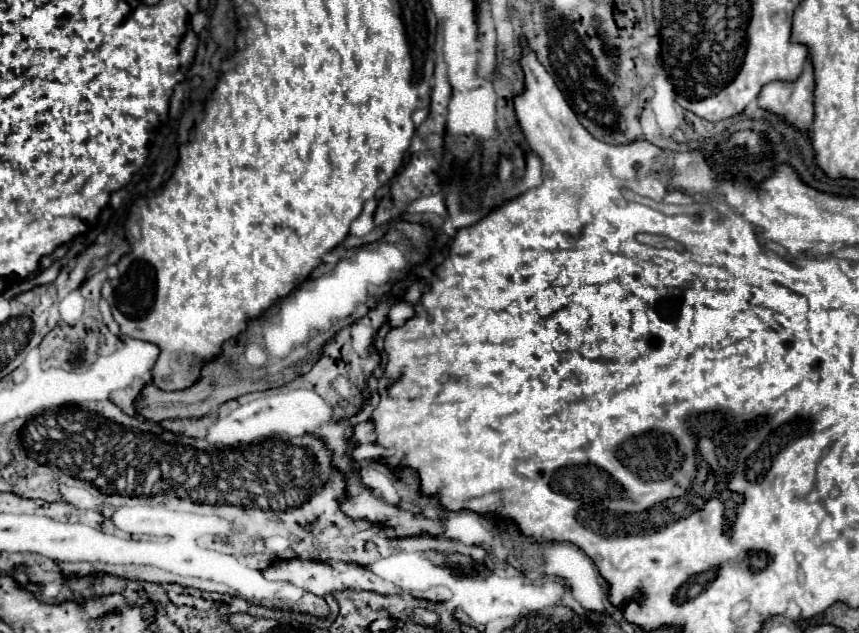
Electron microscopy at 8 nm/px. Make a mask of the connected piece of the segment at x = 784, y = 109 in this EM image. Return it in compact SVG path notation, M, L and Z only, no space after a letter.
M808 61L802 75L796 81L768 83L758 95L758 105L764 111L784 117L786 123L798 127L804 133L812 125L814 117L812 87L814 87L814 75L812 75L812 65Z

